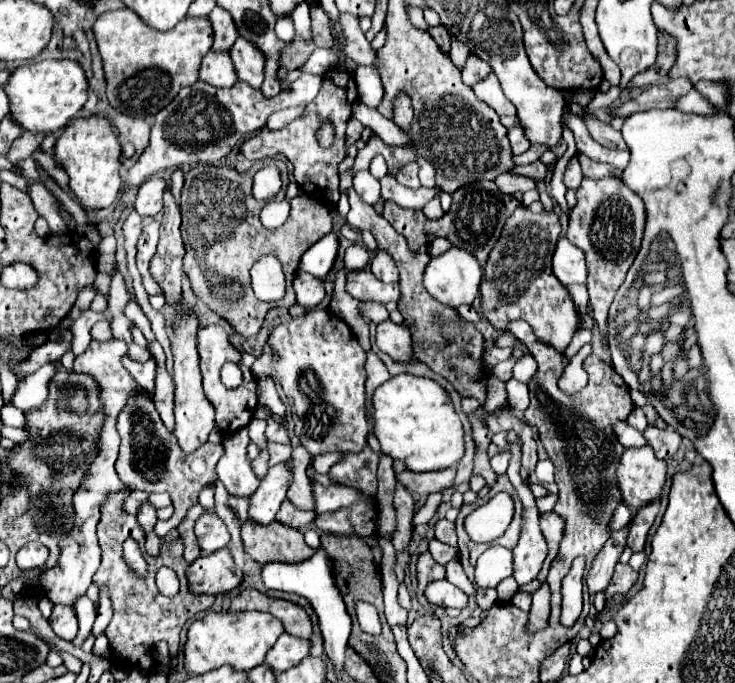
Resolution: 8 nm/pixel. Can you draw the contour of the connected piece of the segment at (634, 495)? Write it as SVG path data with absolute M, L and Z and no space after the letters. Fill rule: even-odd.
M651 446L625 448L619 466L617 480L623 500L633 510L633 514L647 502L659 498L667 474L667 462L659 460Z

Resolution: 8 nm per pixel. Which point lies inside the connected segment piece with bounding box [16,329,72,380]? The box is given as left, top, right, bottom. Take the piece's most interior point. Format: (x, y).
(50, 351)

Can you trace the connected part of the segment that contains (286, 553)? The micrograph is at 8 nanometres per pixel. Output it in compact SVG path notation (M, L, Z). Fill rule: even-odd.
M243 524L243 546L245 552L259 564L267 562L299 562L313 554L313 550L303 542L303 534L291 526L279 524Z

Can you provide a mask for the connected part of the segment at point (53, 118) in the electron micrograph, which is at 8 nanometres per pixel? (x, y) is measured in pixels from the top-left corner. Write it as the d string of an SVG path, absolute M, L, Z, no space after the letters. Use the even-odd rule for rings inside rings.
M43 60L27 66L19 66L9 82L7 94L11 104L11 116L29 132L49 134L63 130L87 102L89 82L79 64L73 60Z

